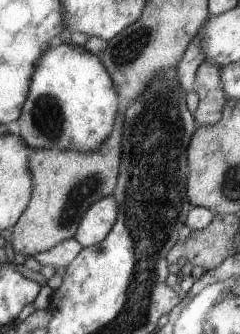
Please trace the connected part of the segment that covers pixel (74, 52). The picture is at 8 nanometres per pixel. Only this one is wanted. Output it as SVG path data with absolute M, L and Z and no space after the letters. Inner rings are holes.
M59 43L40 58L32 78L18 132L35 149L95 153L113 134L121 98L108 69L97 56L76 44Z

